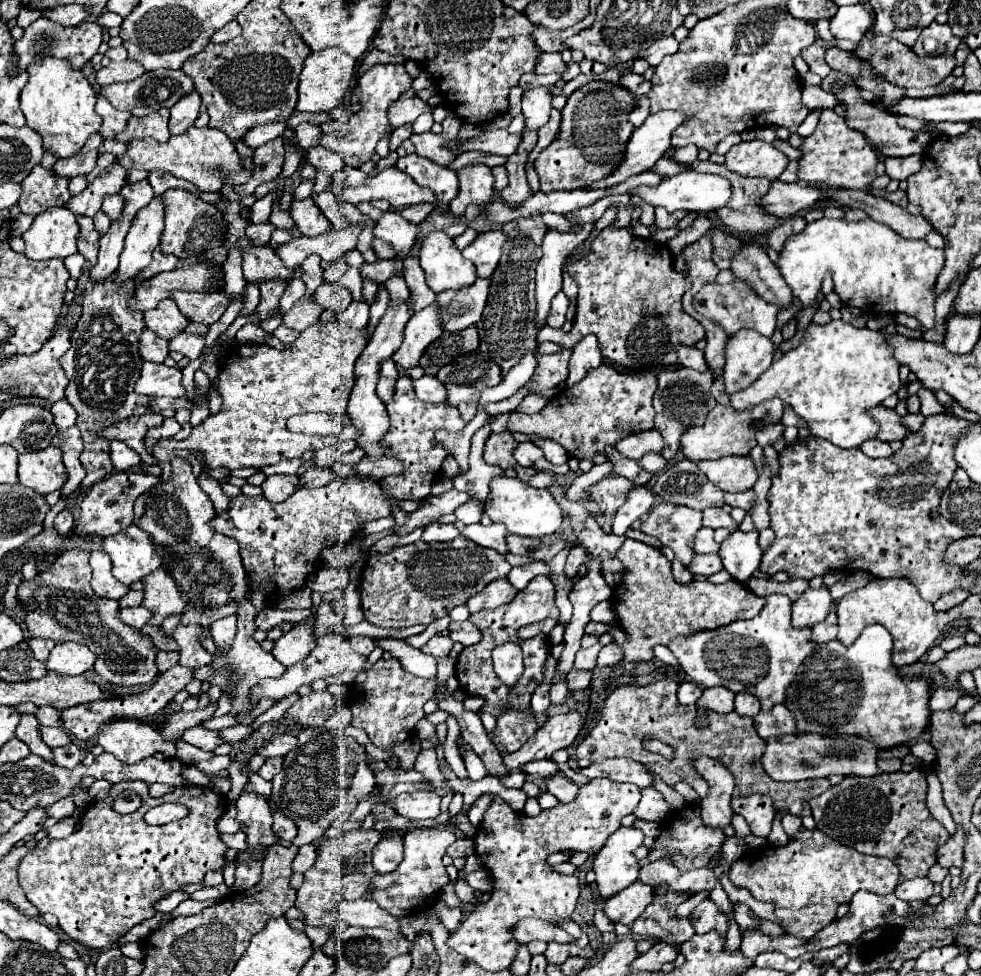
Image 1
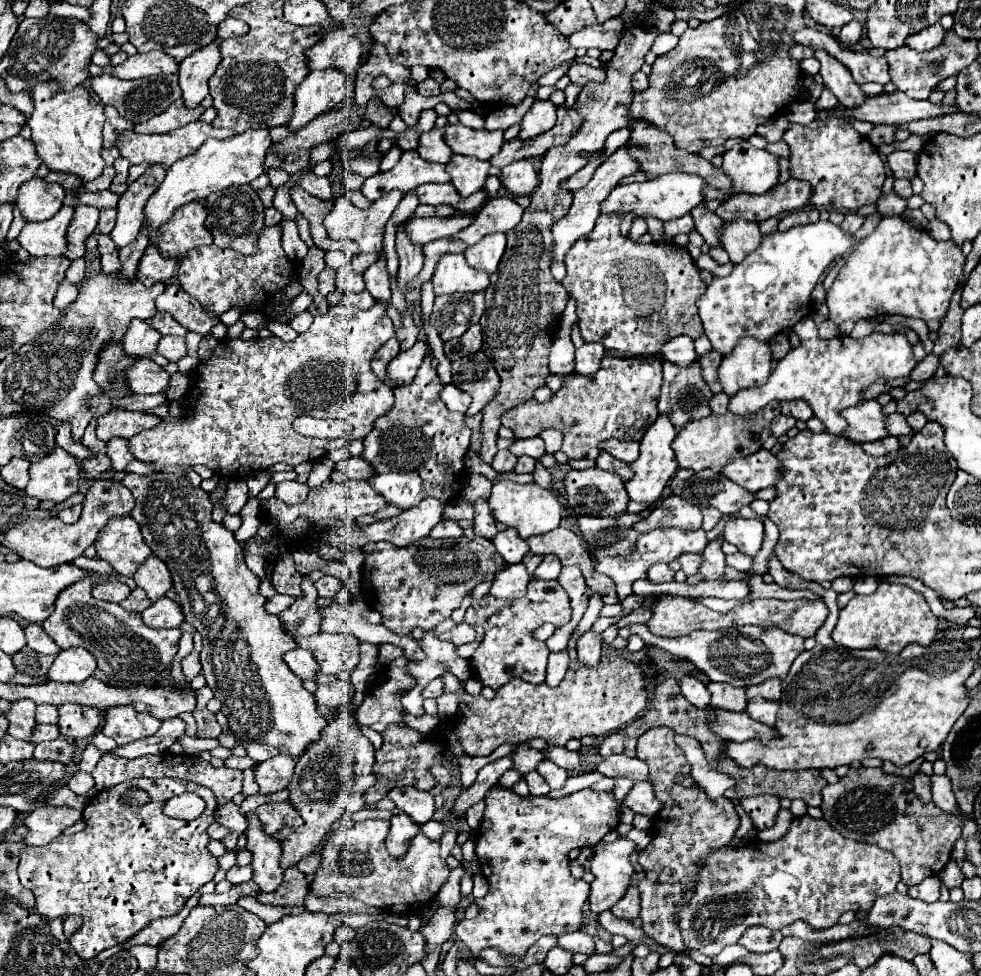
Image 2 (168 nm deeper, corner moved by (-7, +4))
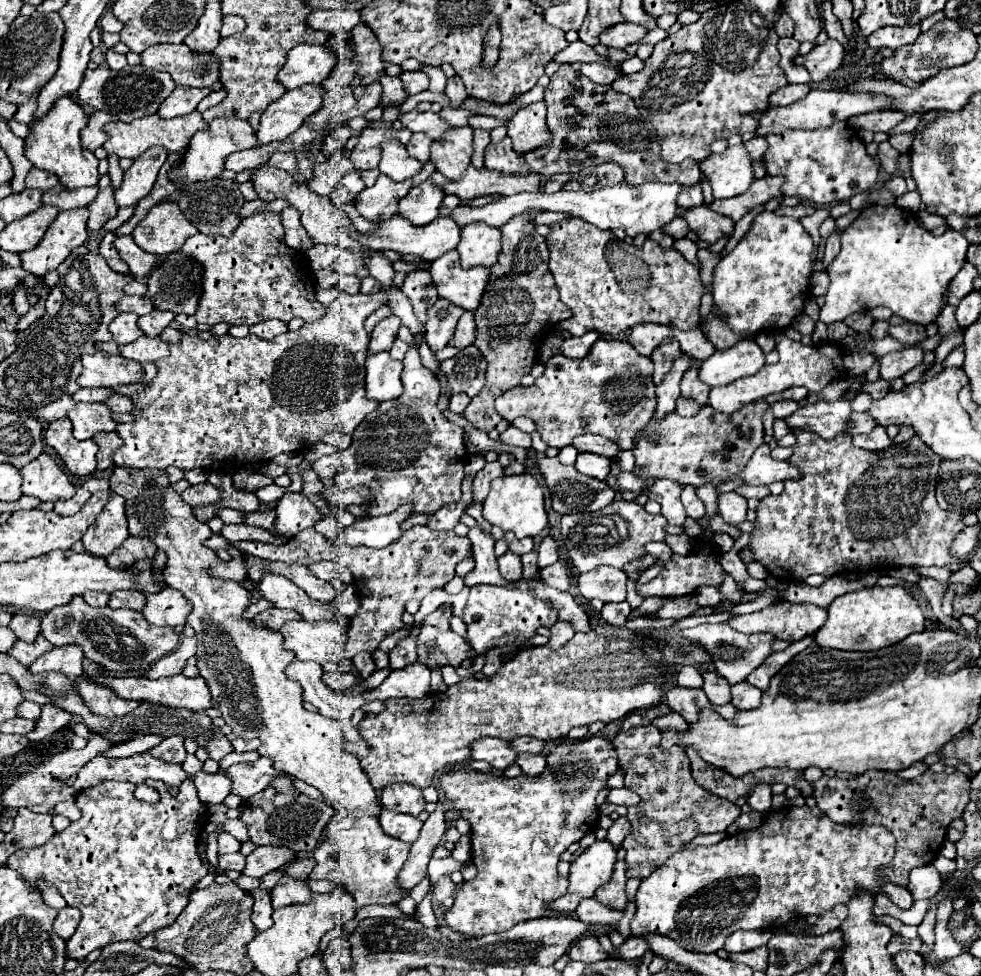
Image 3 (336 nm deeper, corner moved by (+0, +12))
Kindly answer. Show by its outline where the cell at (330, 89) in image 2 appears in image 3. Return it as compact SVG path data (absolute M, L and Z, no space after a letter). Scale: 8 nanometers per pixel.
M306 84L296 90L288 90L280 100L272 102L260 118L260 128L256 132L258 146L270 144L274 140L284 140L294 134L304 118L320 110L322 106L322 86Z

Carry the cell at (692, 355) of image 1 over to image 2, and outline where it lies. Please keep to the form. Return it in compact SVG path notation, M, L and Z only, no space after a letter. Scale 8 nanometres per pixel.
M677 336L677 338L669 340L669 344L663 346L661 354L663 354L663 360L669 360L679 366L689 366L699 360L693 340L689 336Z

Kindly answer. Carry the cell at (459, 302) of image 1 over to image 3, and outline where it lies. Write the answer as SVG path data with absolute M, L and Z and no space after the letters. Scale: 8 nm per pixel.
M438 298L438 302L428 308L426 342L434 354L450 342L450 336L454 334L456 322L462 316L462 312L464 312L462 308L450 304L444 298Z

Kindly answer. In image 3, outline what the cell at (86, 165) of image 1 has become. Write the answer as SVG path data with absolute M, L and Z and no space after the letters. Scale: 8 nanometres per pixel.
M32 168L26 176L26 188L36 188L36 190L48 190L48 188L54 188L58 186L58 178L46 170L38 170L38 168Z

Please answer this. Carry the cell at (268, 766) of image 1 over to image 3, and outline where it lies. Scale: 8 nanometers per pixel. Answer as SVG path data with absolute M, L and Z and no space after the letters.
M258 758L252 764L234 764L226 770L226 776L230 776L232 780L232 792L240 798L250 798L258 792L262 792L262 788L266 788L274 776L280 774L278 770L272 768L272 760L268 758Z

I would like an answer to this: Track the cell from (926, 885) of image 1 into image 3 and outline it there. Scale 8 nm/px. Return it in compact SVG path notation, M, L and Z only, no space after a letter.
M928 864L922 868L914 868L914 872L910 872L910 882L908 882L908 890L912 894L914 900L930 900L932 896L936 896L942 888L942 876L938 874L938 870Z

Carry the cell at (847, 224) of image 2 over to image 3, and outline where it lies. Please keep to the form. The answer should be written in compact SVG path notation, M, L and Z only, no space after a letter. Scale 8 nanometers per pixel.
M832 234L828 240L826 240L826 252L824 252L824 258L822 258L822 264L824 264L824 270L830 266L830 262L838 256L840 252L840 234Z

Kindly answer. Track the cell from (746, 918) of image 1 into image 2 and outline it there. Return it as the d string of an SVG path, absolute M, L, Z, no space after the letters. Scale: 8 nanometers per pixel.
M753 926L747 928L745 934L741 936L739 944L745 946L749 952L771 952L779 946L779 942L783 940L783 934L779 930L771 930L771 928L763 928L763 926Z

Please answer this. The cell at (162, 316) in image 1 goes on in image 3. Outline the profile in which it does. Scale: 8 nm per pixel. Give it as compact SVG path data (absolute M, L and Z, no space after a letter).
M154 310L154 312L146 314L146 316L140 316L138 326L140 326L140 330L146 336L152 338L152 336L158 336L172 320L174 320L174 314L172 312L158 312L158 310Z

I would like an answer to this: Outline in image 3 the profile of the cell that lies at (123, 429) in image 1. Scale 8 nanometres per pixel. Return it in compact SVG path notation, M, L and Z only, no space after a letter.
M80 402L68 412L68 420L72 422L72 432L78 440L92 438L98 432L116 430L116 422L110 418L112 412L102 402Z

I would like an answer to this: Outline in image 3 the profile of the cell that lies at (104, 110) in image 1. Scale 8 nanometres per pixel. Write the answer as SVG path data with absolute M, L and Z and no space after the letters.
M94 112L92 116L90 116L90 120L88 120L88 124L82 128L82 132L80 132L80 140L82 140L82 148L86 148L86 150L96 150L96 148L100 148L102 144L104 144L104 140L106 140L106 134L102 132L102 126L106 124L106 122L110 122L110 120L116 120L112 114L108 114L108 112Z

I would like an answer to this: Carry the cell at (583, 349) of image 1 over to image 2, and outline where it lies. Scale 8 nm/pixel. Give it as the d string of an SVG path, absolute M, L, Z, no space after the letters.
M599 342L583 344L575 350L575 374L591 376L601 368L601 358L605 356L605 348Z

